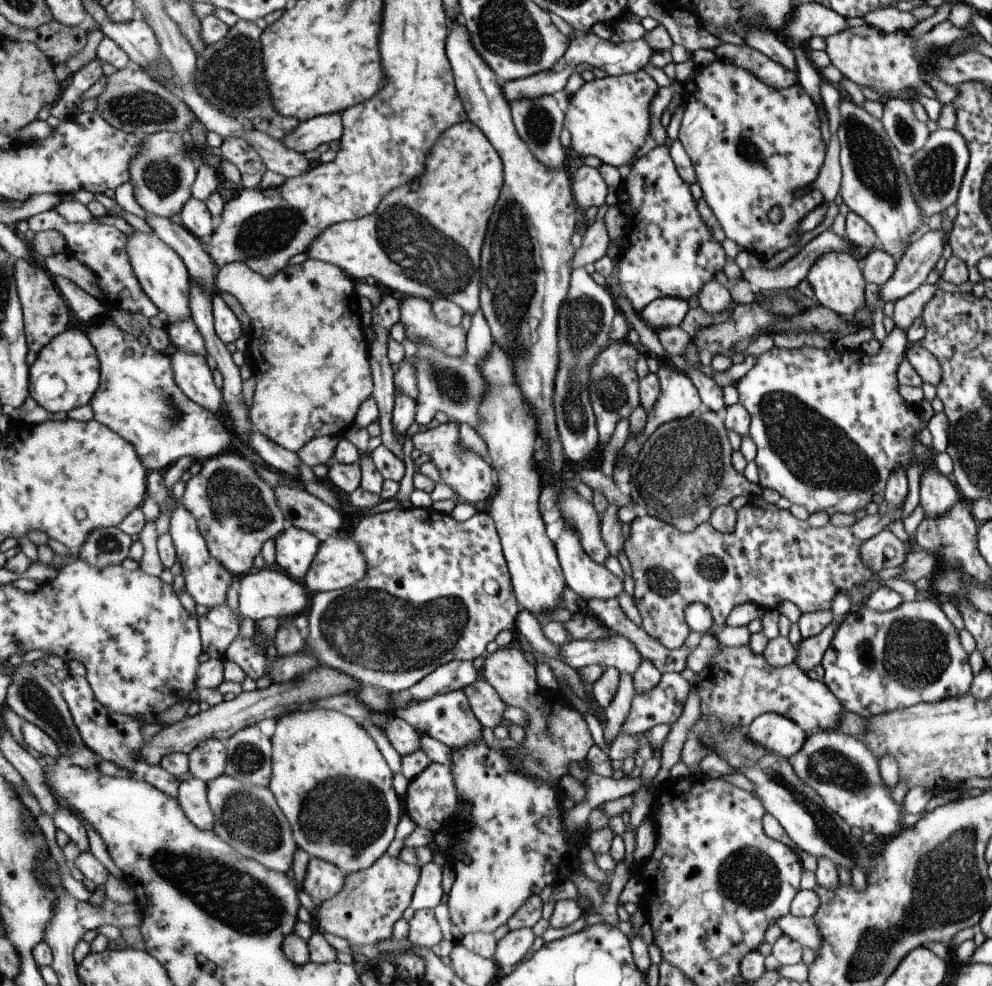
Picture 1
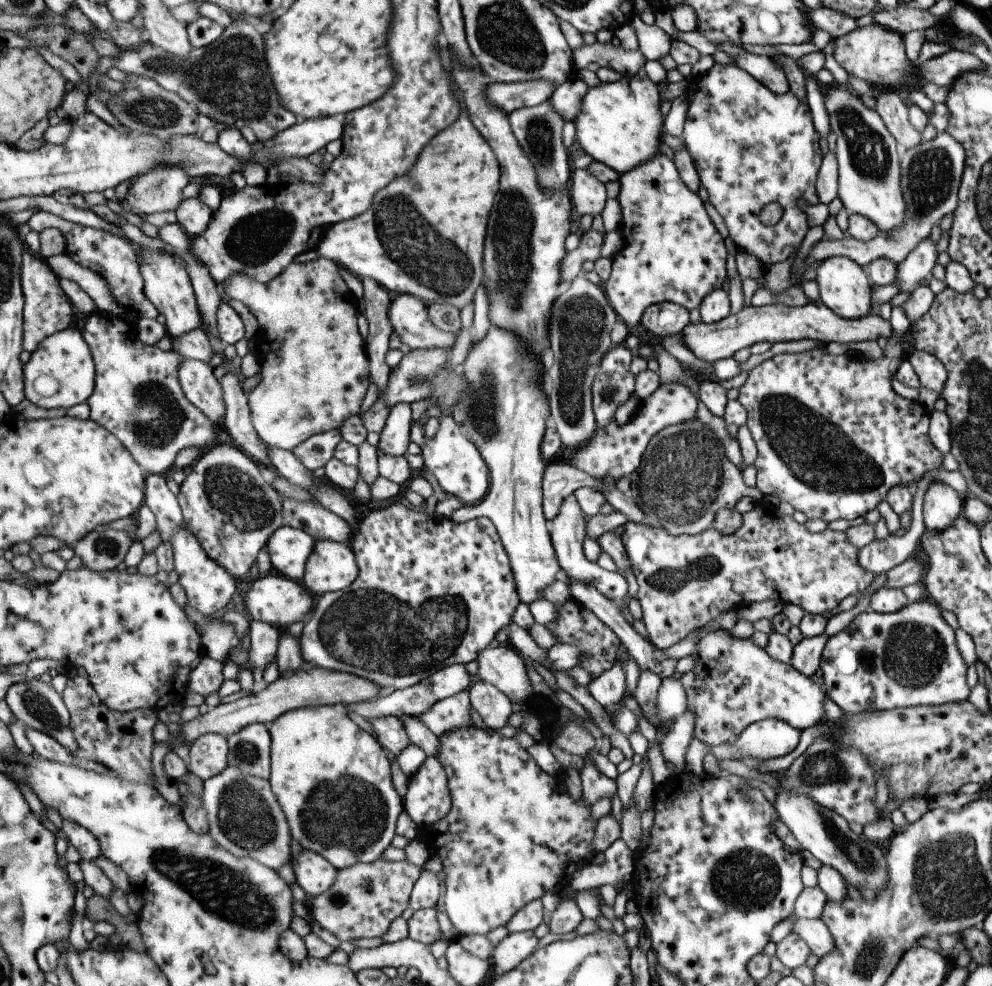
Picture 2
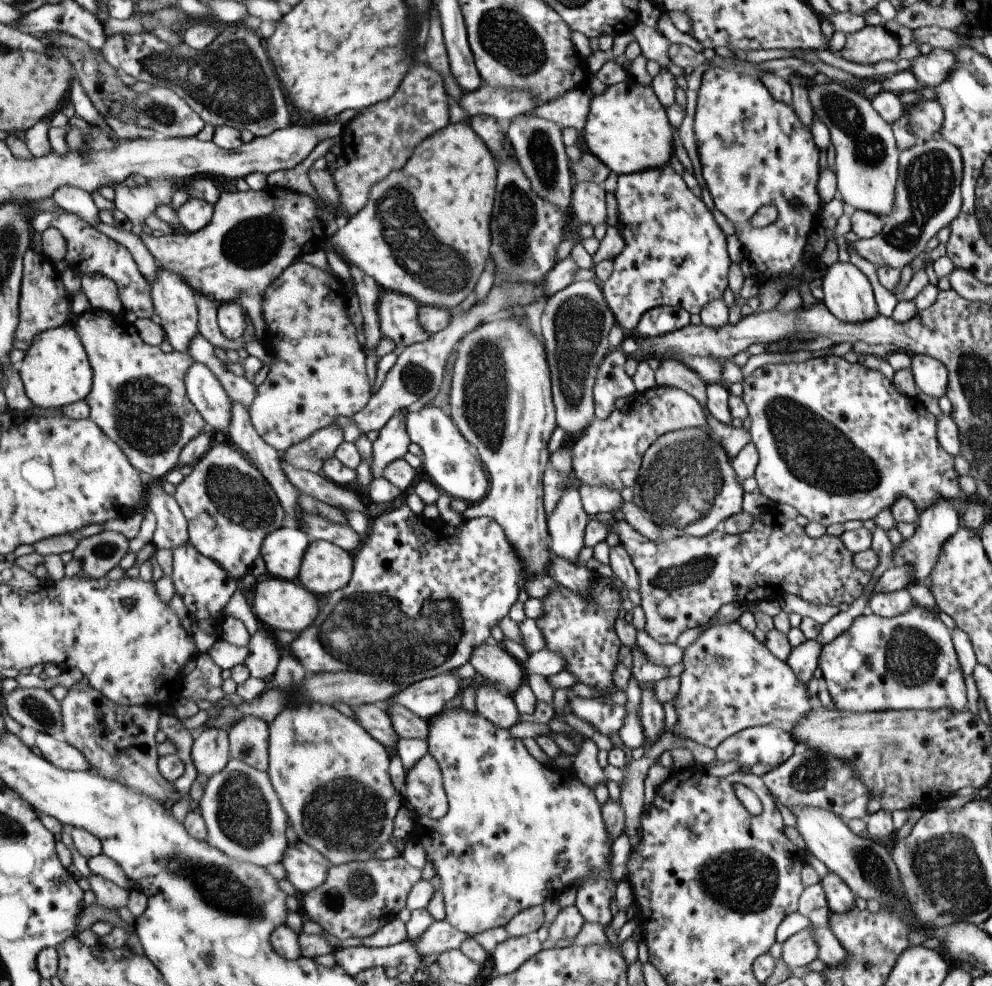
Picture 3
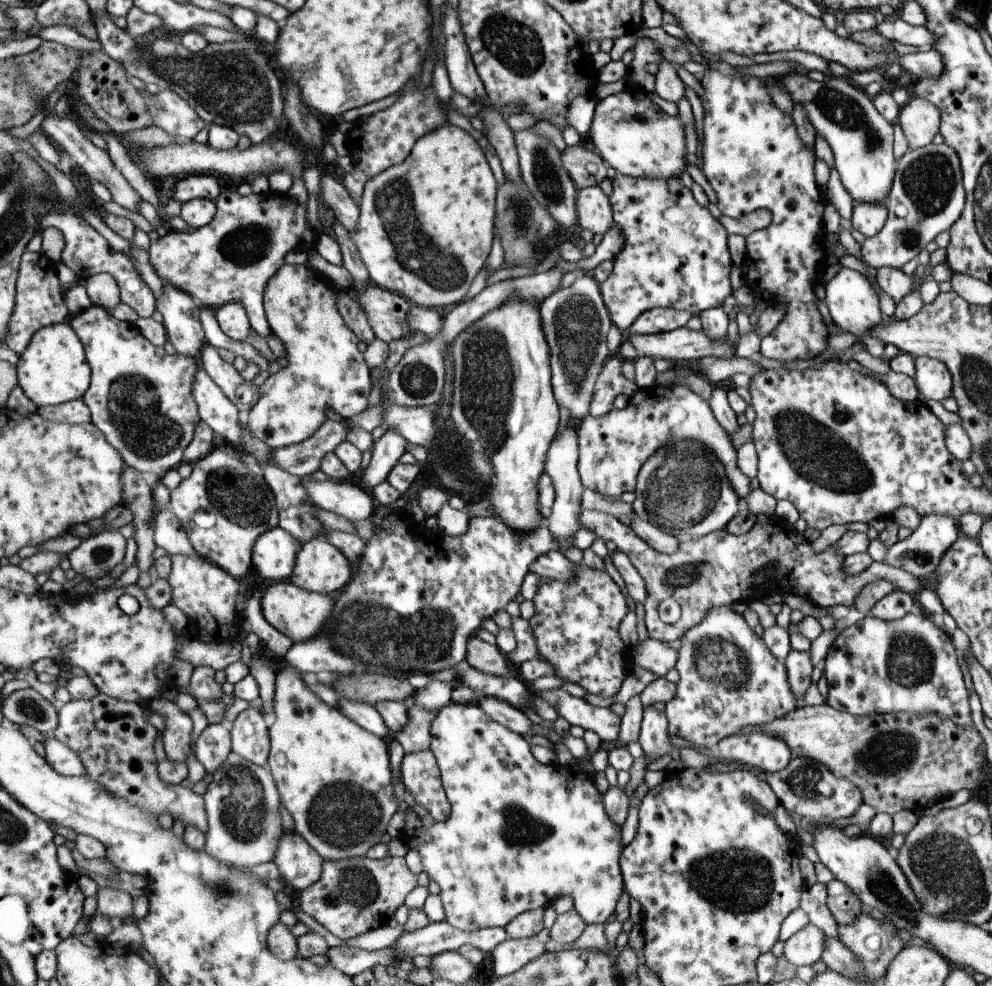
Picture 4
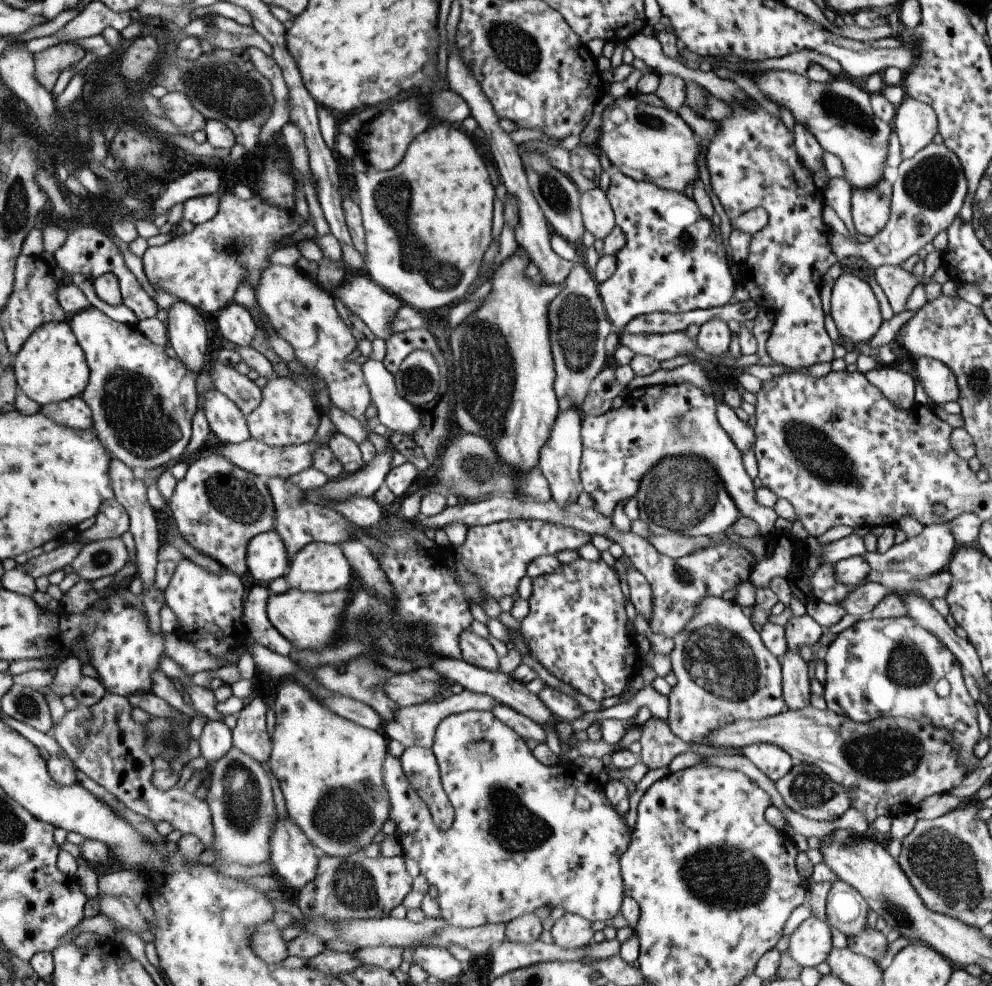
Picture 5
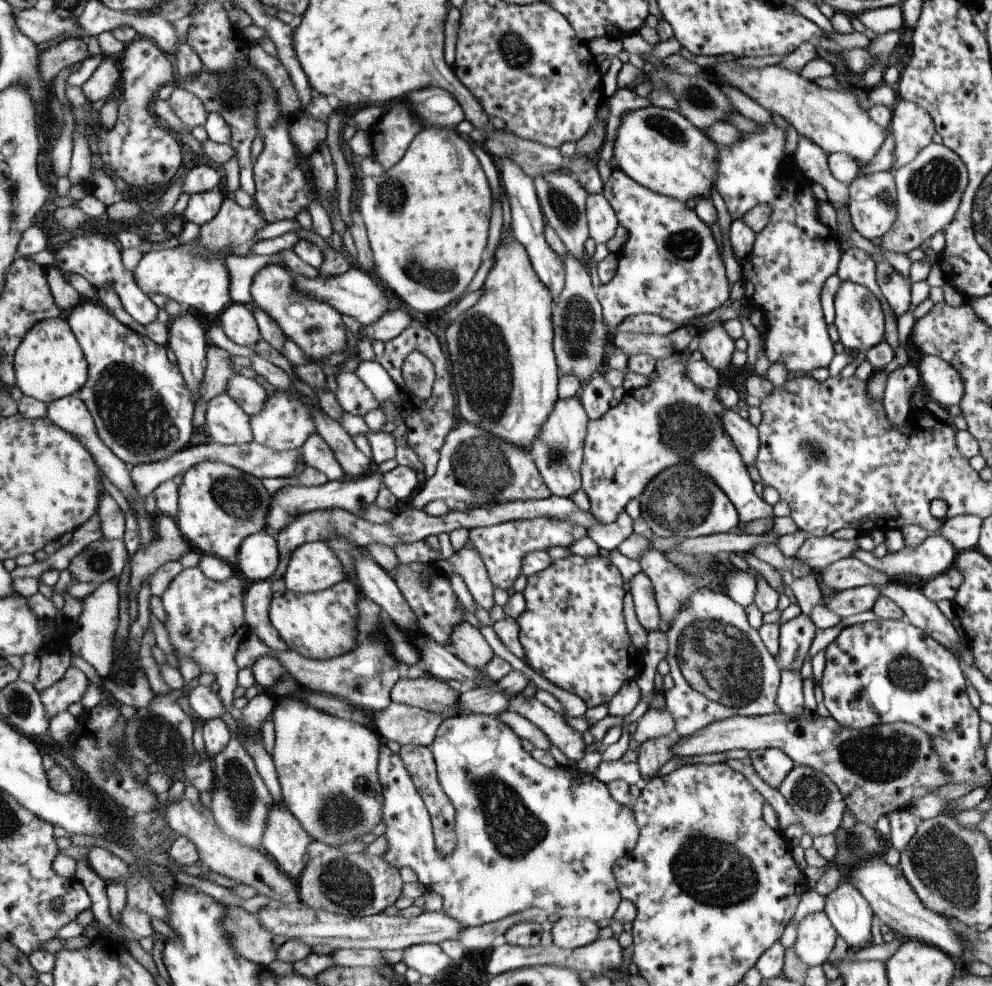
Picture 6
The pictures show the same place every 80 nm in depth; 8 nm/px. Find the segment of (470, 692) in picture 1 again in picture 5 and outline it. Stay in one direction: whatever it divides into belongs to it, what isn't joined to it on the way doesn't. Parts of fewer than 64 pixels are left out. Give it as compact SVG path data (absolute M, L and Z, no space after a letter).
M497 702L497 706L491 712L503 724L513 728L523 740L536 740L539 743L545 743L545 740L547 740L545 730L541 728L539 723L531 720L529 716L525 716L525 714L521 714L521 712L517 712L517 710L499 702Z

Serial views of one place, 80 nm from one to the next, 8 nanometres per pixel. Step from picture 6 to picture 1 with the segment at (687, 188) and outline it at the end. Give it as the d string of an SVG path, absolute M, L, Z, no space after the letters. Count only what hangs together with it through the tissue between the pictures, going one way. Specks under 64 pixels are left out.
M643 69L632 74L607 75L583 82L583 88L568 98L565 110L565 125L571 132L569 156L572 155L577 163L587 156L594 156L603 165L613 168L633 164L649 135L649 108L657 88L657 84Z

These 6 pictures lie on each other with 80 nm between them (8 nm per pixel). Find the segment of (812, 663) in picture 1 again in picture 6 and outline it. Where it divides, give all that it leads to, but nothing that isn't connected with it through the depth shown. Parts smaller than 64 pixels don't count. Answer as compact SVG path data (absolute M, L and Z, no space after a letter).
M782 670L780 681L775 695L775 704L778 712L793 719L799 718L803 713L803 694L801 693L799 671Z

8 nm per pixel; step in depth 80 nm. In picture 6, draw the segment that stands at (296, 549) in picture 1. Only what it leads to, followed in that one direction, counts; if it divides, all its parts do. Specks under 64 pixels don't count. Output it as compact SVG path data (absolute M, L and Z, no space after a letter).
M265 531L249 535L239 549L238 563L234 567L241 577L253 582L267 580L274 575L281 560L278 541Z

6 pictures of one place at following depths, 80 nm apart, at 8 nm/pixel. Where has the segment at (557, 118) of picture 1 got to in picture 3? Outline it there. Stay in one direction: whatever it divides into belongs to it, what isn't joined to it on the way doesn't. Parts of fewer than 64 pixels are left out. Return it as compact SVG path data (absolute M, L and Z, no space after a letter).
M532 113L516 117L507 124L508 138L517 152L523 170L531 178L535 192L557 208L563 208L563 212L571 214L575 177L572 162L565 152L563 130L559 124Z

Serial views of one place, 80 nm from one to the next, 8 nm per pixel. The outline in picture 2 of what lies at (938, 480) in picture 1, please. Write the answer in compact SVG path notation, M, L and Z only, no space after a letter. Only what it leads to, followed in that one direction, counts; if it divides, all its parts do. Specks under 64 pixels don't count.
M932 481L923 496L923 526L929 532L949 528L959 515L964 497L943 482Z

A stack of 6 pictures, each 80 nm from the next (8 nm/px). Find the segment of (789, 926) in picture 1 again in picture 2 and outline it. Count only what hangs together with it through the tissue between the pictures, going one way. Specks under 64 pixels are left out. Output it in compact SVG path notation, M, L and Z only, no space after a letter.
M797 917L791 926L791 933L799 936L807 944L809 951L818 959L833 950L831 934L819 919L808 920Z

